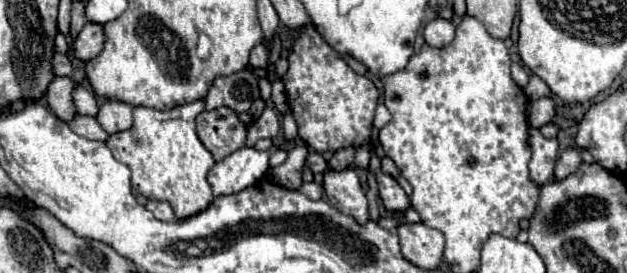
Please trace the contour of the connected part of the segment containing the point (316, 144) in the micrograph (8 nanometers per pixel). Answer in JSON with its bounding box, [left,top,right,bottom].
[281,24,379,152]

